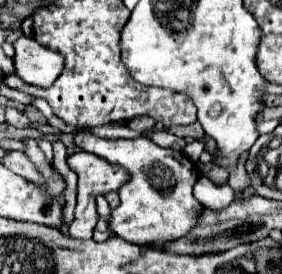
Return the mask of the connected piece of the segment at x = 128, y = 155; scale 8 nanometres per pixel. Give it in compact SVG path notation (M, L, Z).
M82 132L76 134L74 140L82 150L102 156L110 164L122 164L130 172L130 180L118 190L120 206L112 210L110 216L112 234L138 246L162 250L166 242L174 242L198 226L198 214L202 212L202 206L194 198L192 188L200 172L184 152L160 148L146 136L138 136L134 140L104 140Z

